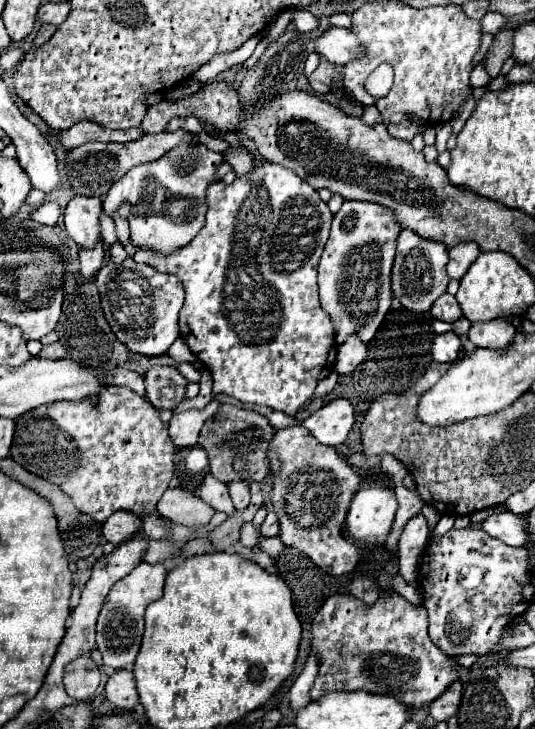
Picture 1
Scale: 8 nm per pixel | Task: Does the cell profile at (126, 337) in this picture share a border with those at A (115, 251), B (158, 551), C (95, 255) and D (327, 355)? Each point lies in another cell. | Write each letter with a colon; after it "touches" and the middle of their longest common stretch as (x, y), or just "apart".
A: touches (117, 264)
B: apart
C: touches (98, 270)
D: touches (174, 276)

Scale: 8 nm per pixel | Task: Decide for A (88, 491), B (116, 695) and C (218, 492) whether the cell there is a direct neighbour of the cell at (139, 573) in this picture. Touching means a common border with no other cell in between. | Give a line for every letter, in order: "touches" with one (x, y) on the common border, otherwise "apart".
A: apart
B: touches (120, 669)
C: apart

